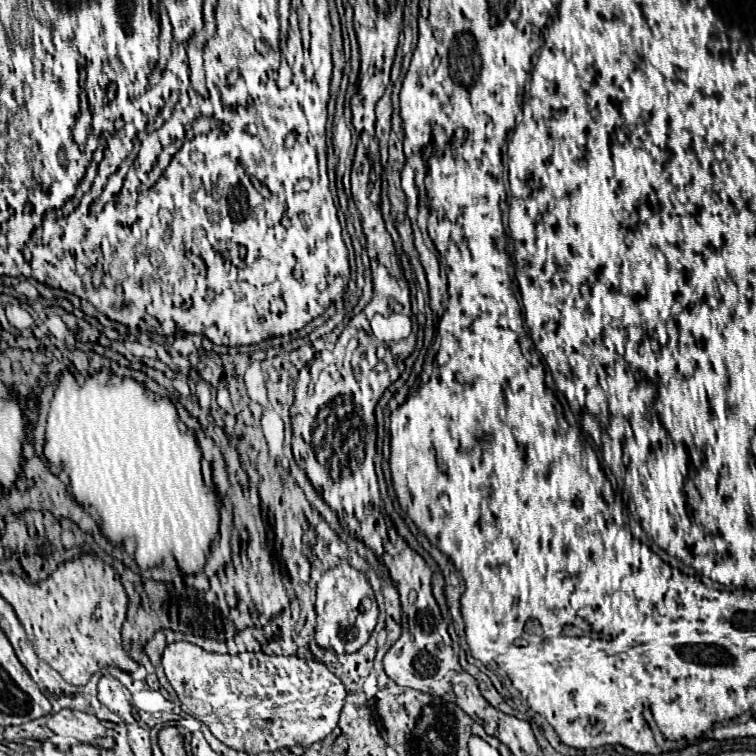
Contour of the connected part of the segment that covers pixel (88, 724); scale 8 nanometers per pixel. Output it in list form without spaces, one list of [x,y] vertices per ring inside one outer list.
[[[60,710],[52,714],[48,720],[48,728],[60,736],[72,736],[80,742],[94,742],[106,734],[106,728],[96,716],[76,712],[76,710]]]

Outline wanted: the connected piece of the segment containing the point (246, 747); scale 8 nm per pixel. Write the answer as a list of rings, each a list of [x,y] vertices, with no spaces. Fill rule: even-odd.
[[[170,642],[164,652],[162,652],[162,668],[166,672],[166,678],[168,682],[172,684],[172,688],[176,690],[178,694],[178,700],[180,700],[180,706],[182,706],[182,712],[194,716],[196,720],[204,722],[210,732],[220,740],[224,742],[226,746],[234,748],[234,750],[244,750],[246,754],[260,754],[260,752],[274,752],[274,750],[280,750],[280,748],[292,748],[292,746],[312,746],[314,742],[320,742],[322,738],[326,738],[338,724],[338,716],[340,716],[340,708],[344,704],[344,698],[346,698],[346,690],[344,690],[344,684],[340,682],[340,678],[336,678],[322,662],[314,662],[314,660],[304,660],[304,658],[298,658],[298,656],[268,656],[264,652],[242,652],[242,654],[214,654],[214,652],[206,652],[202,650],[200,646],[196,644],[190,644],[190,642]]]

